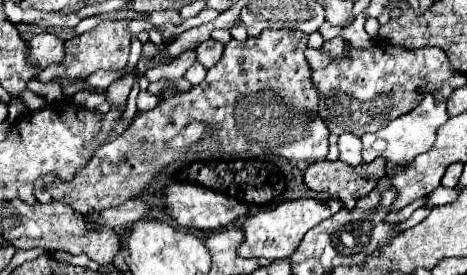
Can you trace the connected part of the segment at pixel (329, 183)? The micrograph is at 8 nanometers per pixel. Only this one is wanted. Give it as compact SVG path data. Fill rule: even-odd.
M385 159L361 163L351 167L343 161L317 161L307 167L303 183L311 191L325 191L331 197L339 199L347 209L355 205L355 199L367 195L375 189L379 177L385 175Z

